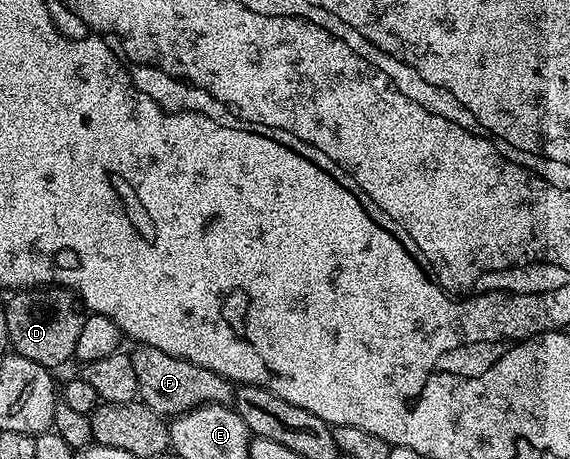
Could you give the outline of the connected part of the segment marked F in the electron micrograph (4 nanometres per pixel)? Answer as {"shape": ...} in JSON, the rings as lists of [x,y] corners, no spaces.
{"shape":[[[138,345],[135,350],[130,353],[130,358],[136,371],[138,397],[143,405],[162,417],[173,419],[201,405],[230,405],[233,402],[235,382],[216,375],[216,371],[173,357],[156,347]]]}

